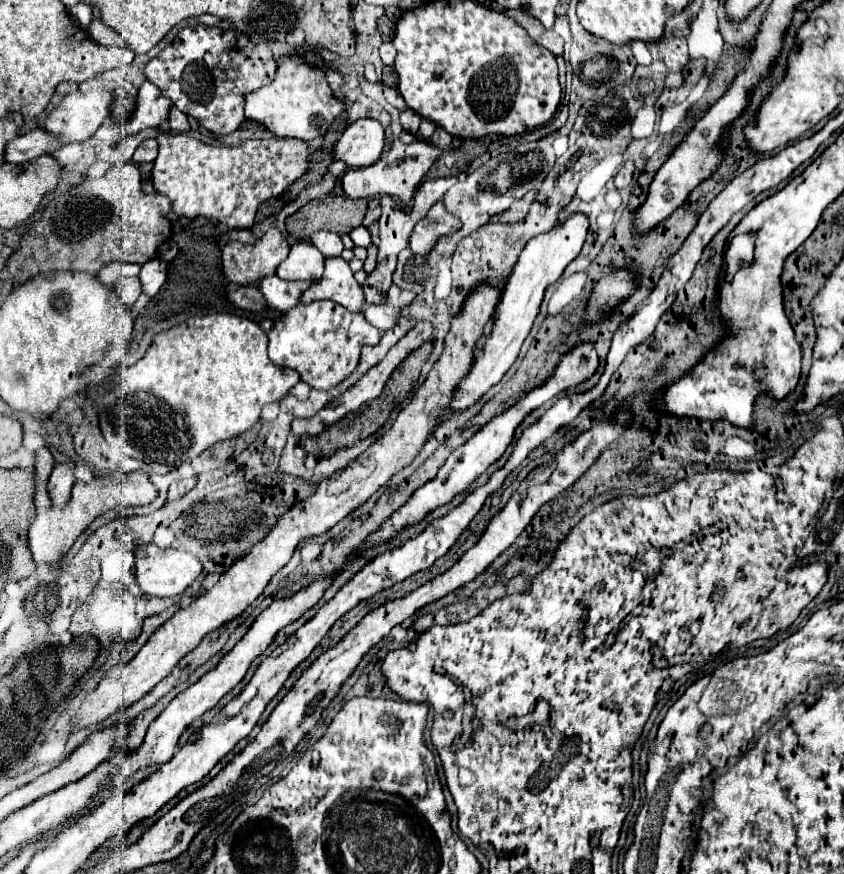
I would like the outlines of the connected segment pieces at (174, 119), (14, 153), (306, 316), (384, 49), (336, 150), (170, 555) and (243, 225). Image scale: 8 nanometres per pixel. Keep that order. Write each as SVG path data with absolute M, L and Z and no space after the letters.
M171 107L171 117L169 117L169 127L173 129L173 131L189 131L191 127L189 127L189 121L187 121L187 117L179 111L179 109L175 109L175 107Z
M33 129L25 135L15 137L13 141L7 143L5 147L5 155L3 161L7 163L25 163L29 159L35 159L39 155L45 155L51 147L55 147L55 137L51 137L47 131L43 129Z
M313 301L311 305L295 305L275 317L269 337L269 359L281 367L291 367L301 375L301 381L313 389L333 389L359 363L363 345L377 345L379 331L369 325L363 313L351 313L335 301Z
M384 42L379 48L380 58L385 66L392 66L397 55L397 51L392 42Z
M359 119L345 129L333 145L333 161L343 161L347 167L367 167L375 163L385 147L385 131L377 119Z
M145 543L135 549L135 579L147 595L153 597L179 595L197 579L199 573L201 573L201 563L195 557L181 553L177 549L159 549L153 543Z
M157 129L155 135L159 143L159 155L153 163L153 185L155 191L169 197L173 203L171 211L179 217L209 217L231 229L251 229L255 225L257 207L269 197L281 195L295 179L307 171L307 161L311 151L305 141L299 139L261 139L261 141L243 141L239 147L213 147L189 135L177 135Z

